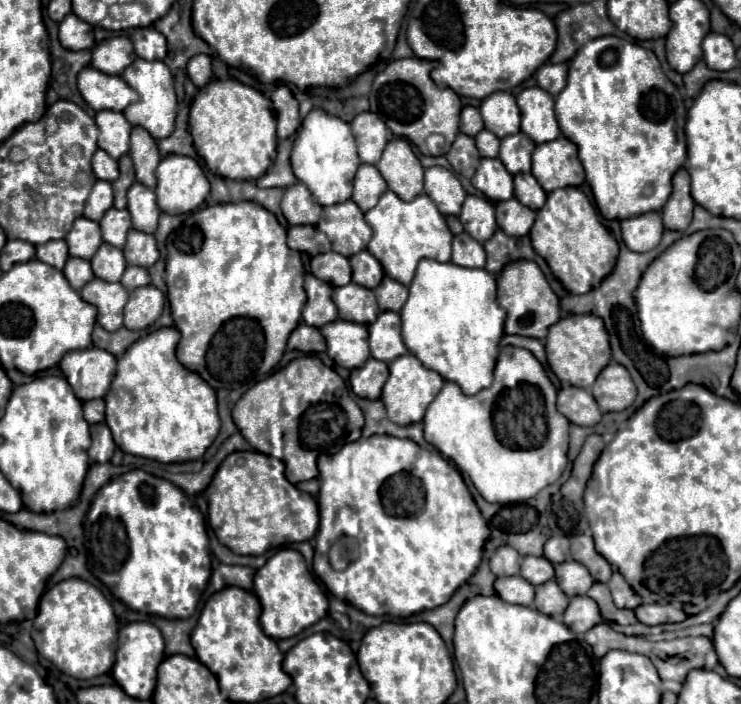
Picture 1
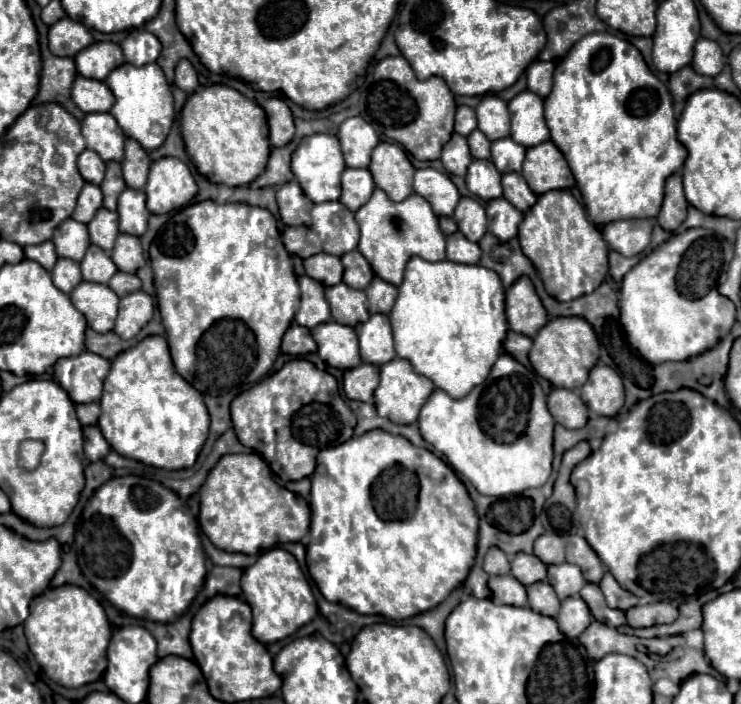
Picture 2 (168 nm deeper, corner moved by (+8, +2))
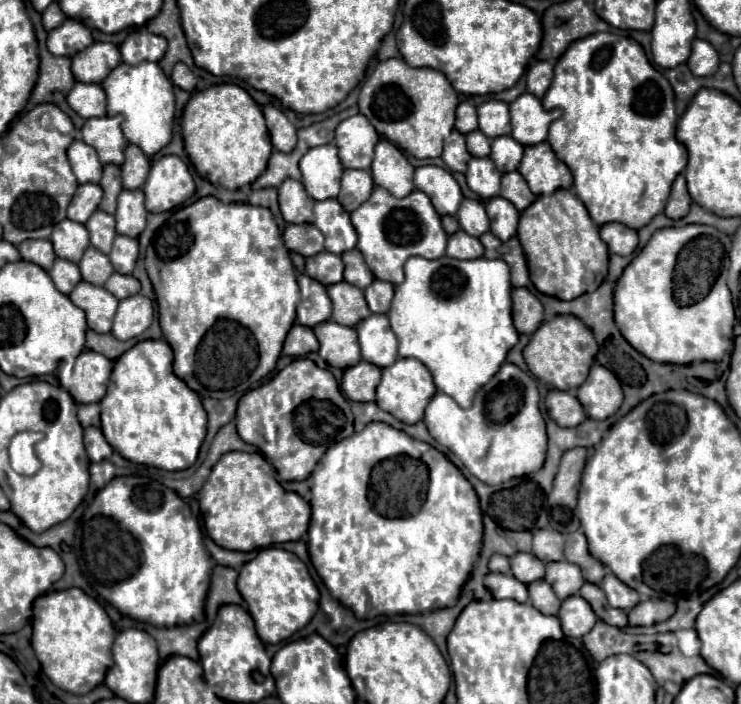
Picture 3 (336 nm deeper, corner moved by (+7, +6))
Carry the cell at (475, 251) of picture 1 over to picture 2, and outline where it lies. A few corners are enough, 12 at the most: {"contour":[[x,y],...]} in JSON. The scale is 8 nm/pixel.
{"contour":[[462,232],[446,238],[446,258],[478,264],[480,248]]}

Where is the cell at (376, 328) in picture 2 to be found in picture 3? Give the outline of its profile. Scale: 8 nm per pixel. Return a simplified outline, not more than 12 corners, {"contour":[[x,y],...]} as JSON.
{"contour":[[385,314],[355,326],[363,360],[387,368],[397,360],[397,338]]}

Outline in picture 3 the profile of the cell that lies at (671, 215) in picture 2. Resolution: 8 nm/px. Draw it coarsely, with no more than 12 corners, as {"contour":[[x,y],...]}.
{"contour":[[685,176],[673,182],[665,214],[683,218],[691,208]]}

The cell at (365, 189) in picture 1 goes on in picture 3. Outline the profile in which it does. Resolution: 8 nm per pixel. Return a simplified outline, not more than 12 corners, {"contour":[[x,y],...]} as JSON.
{"contour":[[345,170],[337,200],[353,212],[371,196],[369,170]]}

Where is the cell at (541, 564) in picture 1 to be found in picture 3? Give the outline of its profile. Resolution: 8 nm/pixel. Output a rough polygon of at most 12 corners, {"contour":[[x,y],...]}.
{"contour":[[535,554],[511,556],[511,574],[523,584],[541,580]]}

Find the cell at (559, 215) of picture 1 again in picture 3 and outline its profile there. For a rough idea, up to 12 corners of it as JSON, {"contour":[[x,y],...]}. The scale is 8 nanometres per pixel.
{"contour":[[569,190],[521,212],[517,238],[541,294],[573,300],[609,252]]}

